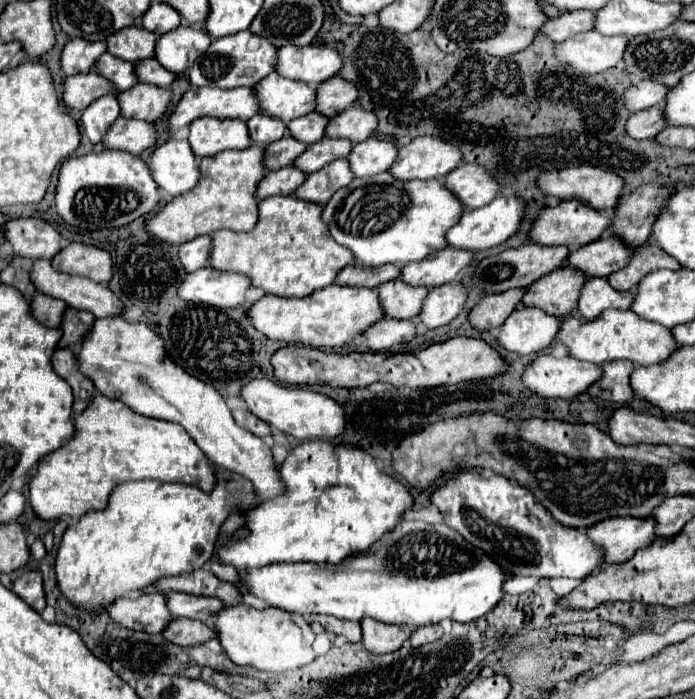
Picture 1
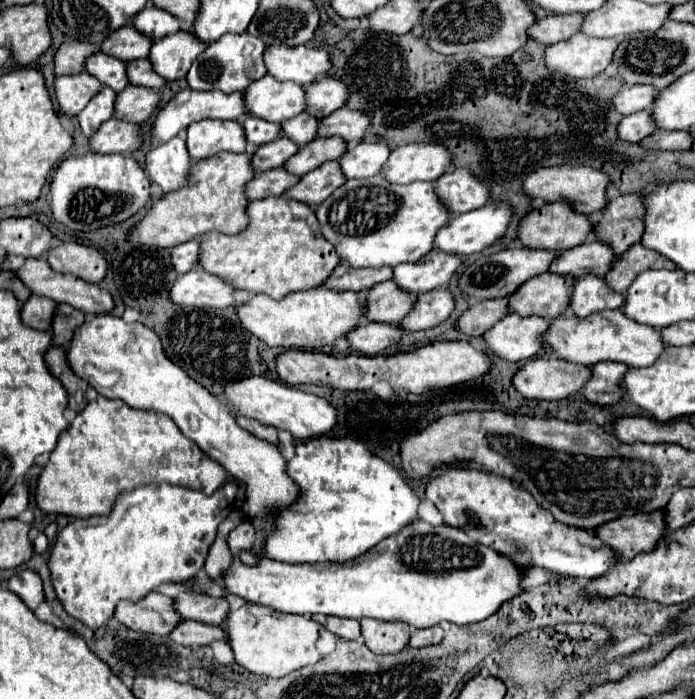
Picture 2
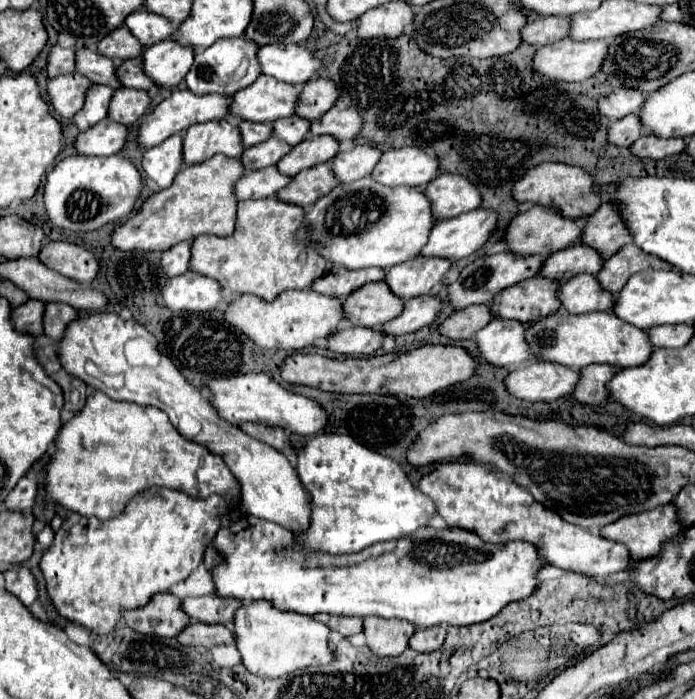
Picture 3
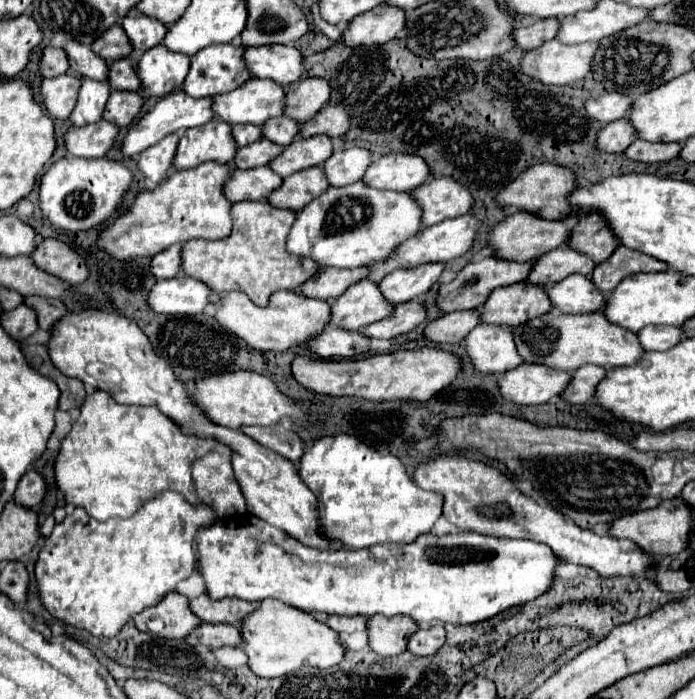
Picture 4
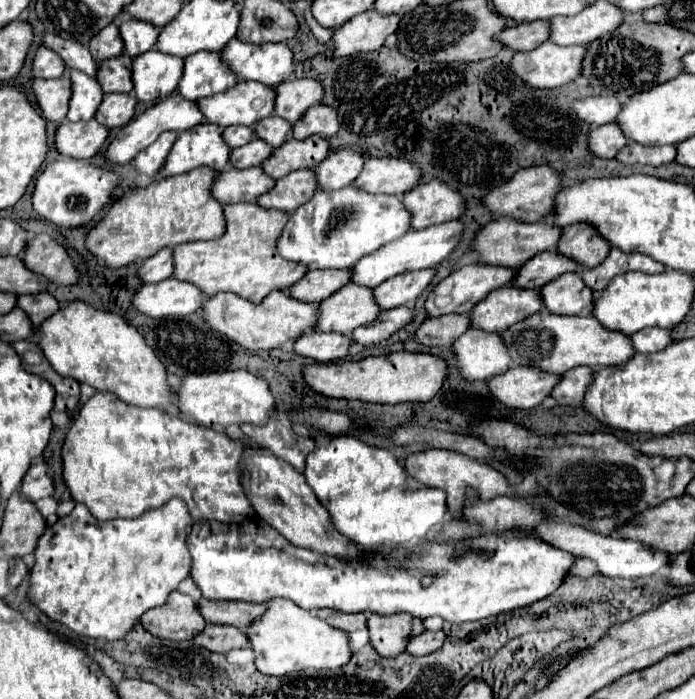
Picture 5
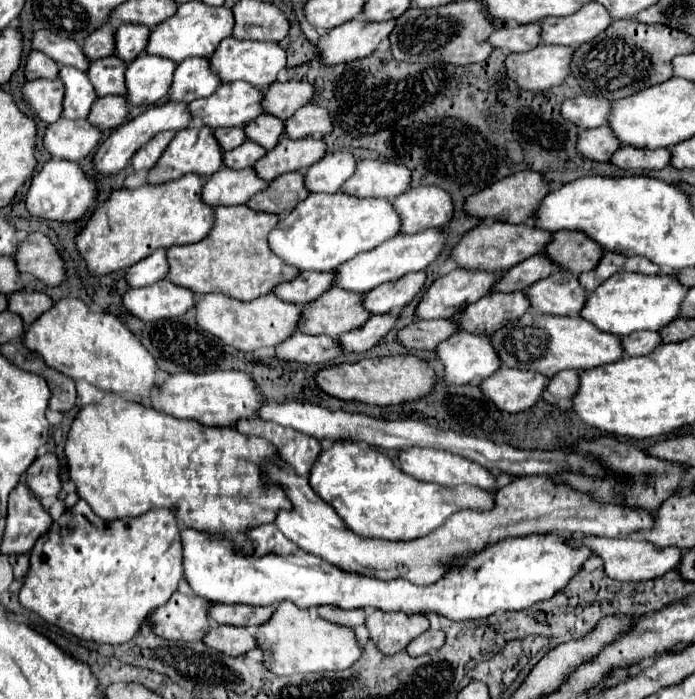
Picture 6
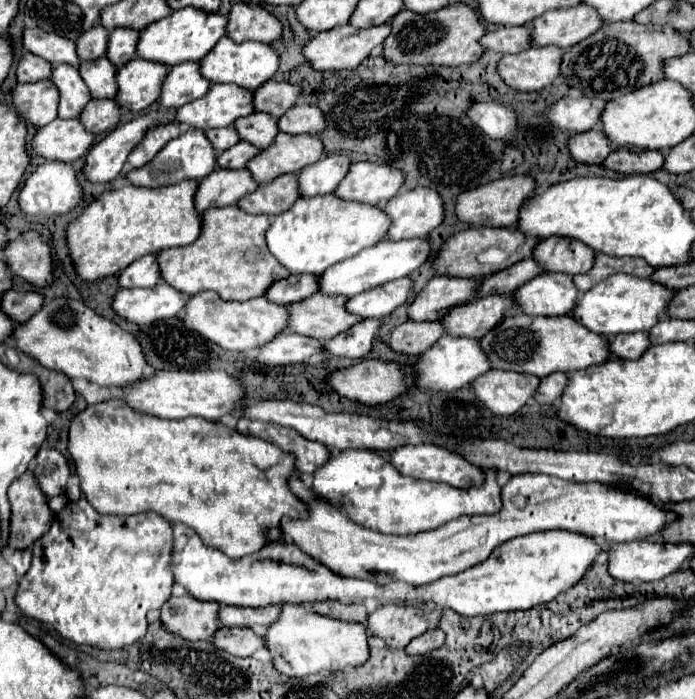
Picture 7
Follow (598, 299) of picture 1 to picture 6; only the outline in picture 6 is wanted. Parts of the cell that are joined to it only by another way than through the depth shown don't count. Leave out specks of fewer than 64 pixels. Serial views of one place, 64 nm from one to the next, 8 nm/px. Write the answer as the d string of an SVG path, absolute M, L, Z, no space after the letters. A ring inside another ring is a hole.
M558 270L548 278L530 284L524 294L534 312L554 316L578 314L586 300L586 290L582 290L578 278L566 270Z

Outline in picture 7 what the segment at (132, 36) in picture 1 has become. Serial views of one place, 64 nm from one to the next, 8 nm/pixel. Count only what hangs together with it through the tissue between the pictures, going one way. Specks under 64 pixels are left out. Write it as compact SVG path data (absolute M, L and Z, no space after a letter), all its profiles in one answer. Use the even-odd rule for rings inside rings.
M94 26L86 32L82 32L82 36L78 36L78 40L76 40L78 58L80 60L96 60L96 58L104 56L106 36L108 36L108 30L102 26Z

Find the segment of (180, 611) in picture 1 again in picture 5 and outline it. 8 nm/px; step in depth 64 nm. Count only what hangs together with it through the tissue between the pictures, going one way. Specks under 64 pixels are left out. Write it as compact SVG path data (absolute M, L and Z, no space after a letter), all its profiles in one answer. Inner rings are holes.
M206 598L198 600L200 614L210 624L230 624L246 630L254 620L258 620L268 606L266 604L246 604L246 602L210 602Z

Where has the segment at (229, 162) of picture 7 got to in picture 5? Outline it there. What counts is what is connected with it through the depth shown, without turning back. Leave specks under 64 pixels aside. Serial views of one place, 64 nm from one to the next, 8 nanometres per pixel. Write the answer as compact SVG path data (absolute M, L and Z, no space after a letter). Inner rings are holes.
M252 140L250 144L244 144L242 148L234 148L230 152L230 166L232 168L250 168L260 166L268 156L272 148L262 140Z

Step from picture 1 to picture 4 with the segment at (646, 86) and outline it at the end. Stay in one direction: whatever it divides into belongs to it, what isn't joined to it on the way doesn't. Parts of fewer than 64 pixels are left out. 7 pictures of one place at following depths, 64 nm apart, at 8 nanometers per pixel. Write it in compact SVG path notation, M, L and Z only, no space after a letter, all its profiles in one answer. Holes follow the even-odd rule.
M612 92L612 94L604 94L600 98L588 100L584 104L584 108L586 108L588 118L598 120L602 124L608 124L608 122L624 118L630 112L630 104L632 102L626 96L622 96L618 92Z

